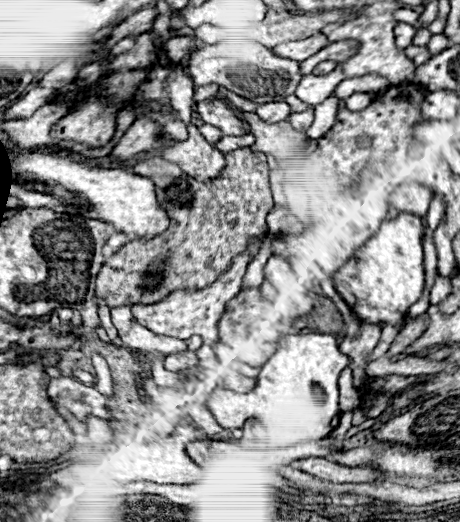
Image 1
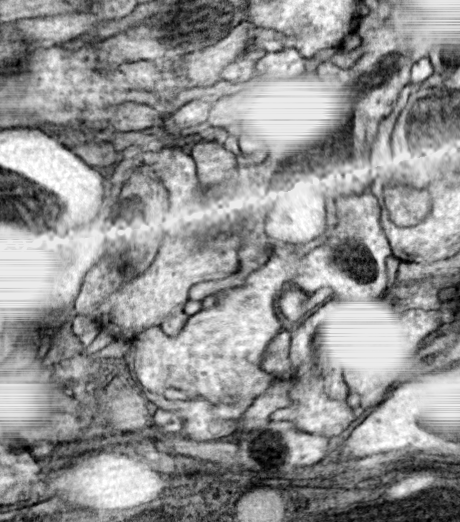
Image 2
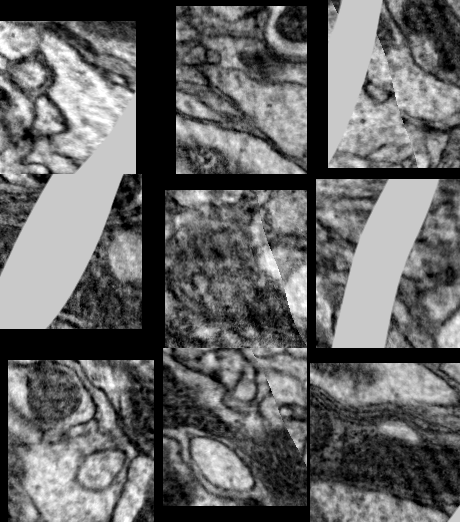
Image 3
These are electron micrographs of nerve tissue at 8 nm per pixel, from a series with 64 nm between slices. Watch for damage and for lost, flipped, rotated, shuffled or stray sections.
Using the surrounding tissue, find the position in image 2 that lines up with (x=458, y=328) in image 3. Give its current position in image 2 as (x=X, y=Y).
(x=77, y=172)

